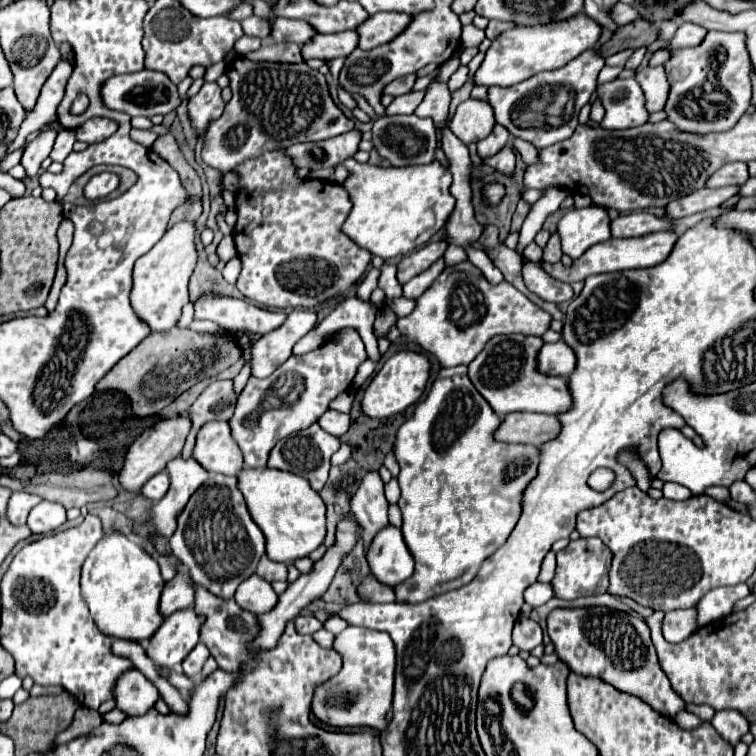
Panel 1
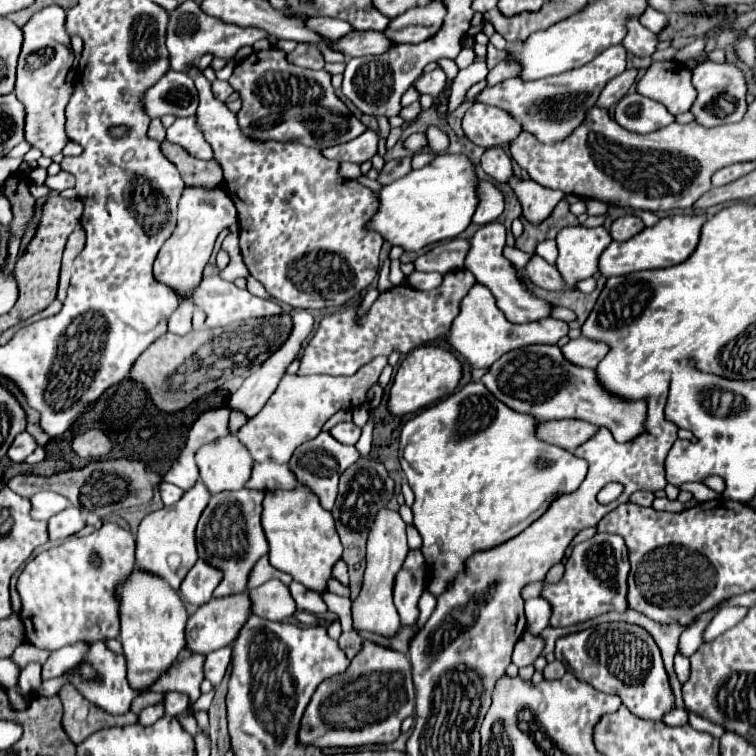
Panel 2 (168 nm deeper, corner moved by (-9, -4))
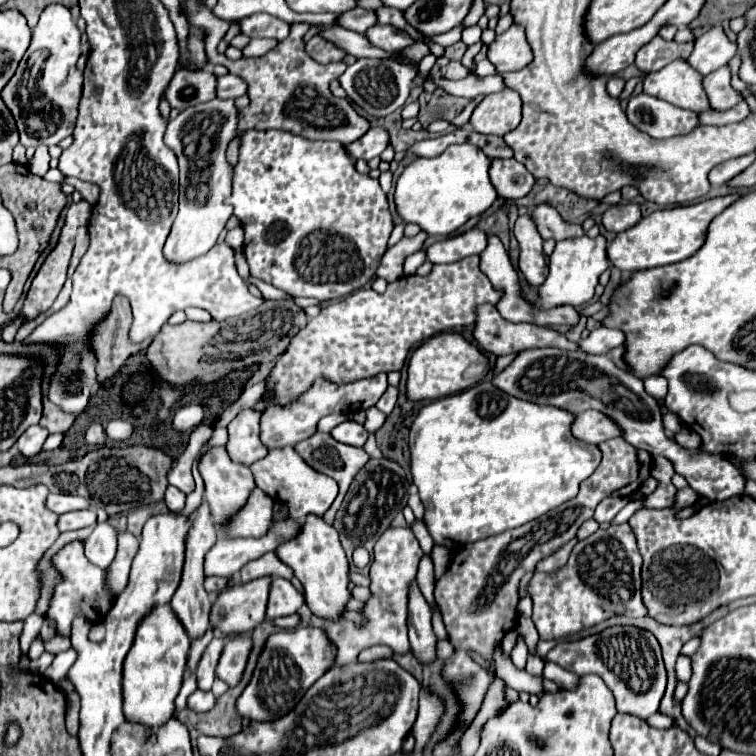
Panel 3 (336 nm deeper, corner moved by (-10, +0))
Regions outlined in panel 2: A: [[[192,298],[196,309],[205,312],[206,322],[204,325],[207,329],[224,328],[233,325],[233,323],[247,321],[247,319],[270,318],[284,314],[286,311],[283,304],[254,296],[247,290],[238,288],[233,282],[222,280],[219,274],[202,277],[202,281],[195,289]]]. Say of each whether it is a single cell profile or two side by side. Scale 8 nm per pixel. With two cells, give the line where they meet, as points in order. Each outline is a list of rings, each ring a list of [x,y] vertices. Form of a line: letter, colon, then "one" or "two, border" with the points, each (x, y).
A: one

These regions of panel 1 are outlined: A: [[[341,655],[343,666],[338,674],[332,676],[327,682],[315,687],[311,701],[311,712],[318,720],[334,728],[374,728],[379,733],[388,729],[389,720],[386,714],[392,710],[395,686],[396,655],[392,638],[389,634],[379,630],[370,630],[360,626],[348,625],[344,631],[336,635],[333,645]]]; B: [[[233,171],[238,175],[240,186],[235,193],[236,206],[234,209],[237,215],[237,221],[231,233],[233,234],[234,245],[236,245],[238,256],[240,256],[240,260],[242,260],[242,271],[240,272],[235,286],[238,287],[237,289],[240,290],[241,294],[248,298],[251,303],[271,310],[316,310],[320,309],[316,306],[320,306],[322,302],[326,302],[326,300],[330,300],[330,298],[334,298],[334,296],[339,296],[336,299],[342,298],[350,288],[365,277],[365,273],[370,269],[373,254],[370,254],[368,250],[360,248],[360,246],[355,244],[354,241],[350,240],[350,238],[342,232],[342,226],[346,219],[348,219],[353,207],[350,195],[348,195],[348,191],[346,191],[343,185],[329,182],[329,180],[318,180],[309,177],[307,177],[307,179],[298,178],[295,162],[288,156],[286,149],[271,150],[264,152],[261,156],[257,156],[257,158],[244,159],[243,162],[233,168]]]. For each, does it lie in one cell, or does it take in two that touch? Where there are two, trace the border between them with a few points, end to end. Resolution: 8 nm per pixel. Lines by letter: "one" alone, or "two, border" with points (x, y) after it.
A: one
B: one

